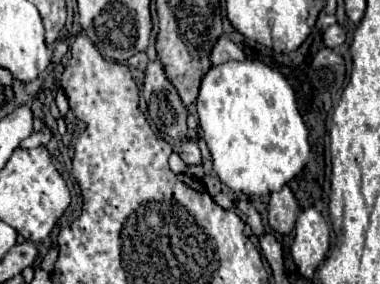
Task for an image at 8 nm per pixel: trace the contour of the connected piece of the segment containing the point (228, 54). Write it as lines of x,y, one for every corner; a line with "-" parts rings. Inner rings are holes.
220,38
218,44
214,46
212,50
212,64
214,66
220,66
224,62
230,62
230,60
244,60
244,52
242,48
238,48
234,42
230,42
228,38

